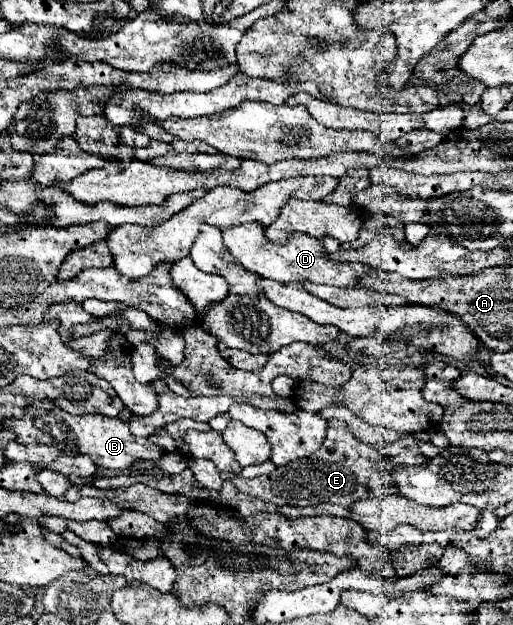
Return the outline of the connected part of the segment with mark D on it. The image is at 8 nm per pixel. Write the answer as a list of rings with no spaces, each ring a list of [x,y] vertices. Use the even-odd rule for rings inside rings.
[[[246,222],[232,228],[222,228],[222,238],[226,250],[232,254],[234,262],[240,264],[244,270],[258,274],[262,278],[270,278],[276,282],[302,282],[312,280],[320,284],[332,284],[332,286],[346,286],[352,288],[358,284],[358,278],[368,274],[372,268],[358,264],[358,262],[334,262],[326,256],[326,248],[318,238],[312,238],[308,234],[288,234],[286,244],[278,244],[266,238],[266,228],[258,222]]]

